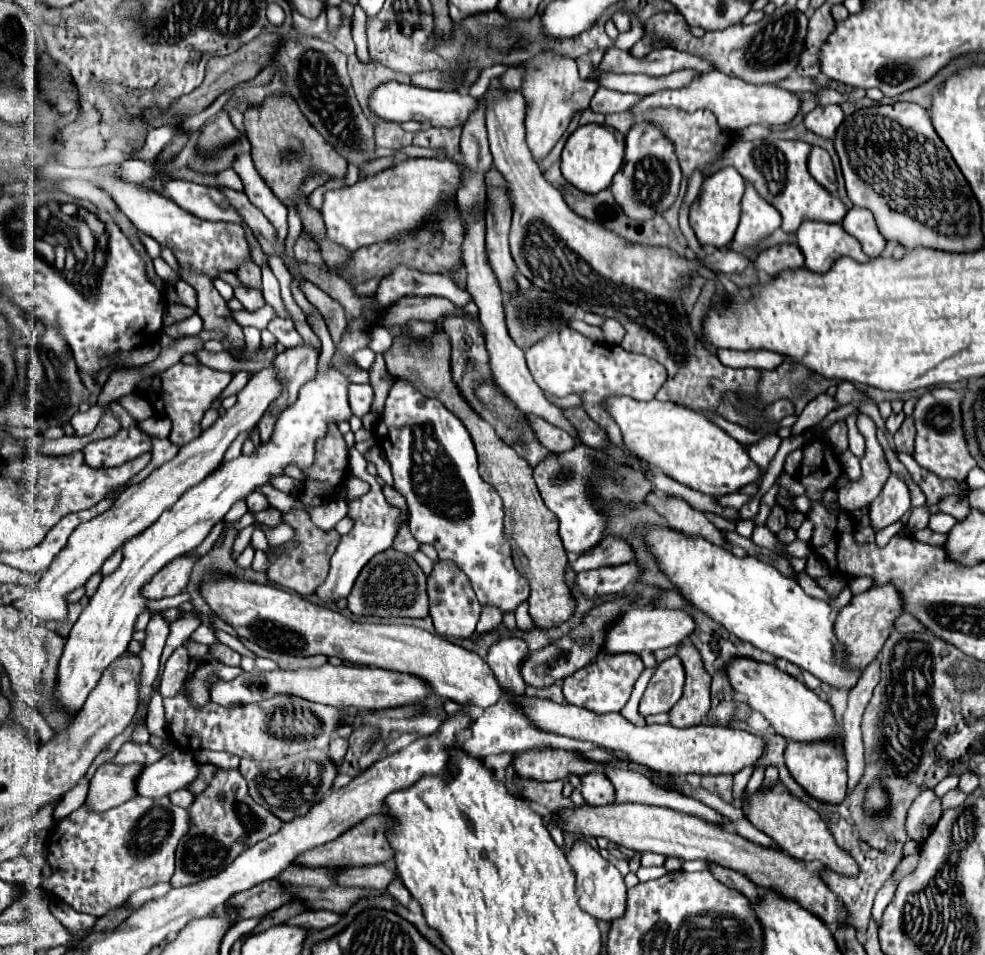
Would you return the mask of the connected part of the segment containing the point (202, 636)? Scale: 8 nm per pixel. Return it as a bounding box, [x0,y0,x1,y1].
[191,624,215,644]

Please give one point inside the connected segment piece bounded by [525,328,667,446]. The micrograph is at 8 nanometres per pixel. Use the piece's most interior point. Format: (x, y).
(567, 362)

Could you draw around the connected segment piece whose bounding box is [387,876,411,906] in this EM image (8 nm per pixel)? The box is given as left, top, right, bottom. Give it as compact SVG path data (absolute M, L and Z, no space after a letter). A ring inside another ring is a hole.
M395 876L393 880L391 880L391 884L389 884L389 894L393 896L393 898L397 898L403 906L407 906L409 904L409 900L411 900L411 894L409 894L409 890L403 886L403 882L399 880L399 876Z

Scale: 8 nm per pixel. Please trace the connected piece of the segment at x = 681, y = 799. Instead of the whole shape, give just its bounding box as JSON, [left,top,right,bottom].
[605,768,729,822]

